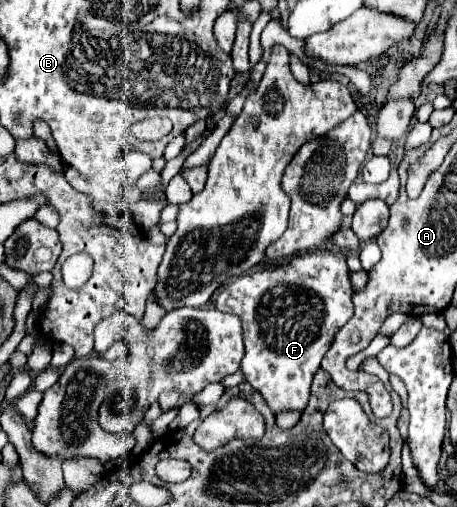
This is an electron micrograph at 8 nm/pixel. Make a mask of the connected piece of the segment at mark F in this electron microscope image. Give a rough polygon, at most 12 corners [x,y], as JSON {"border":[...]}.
{"border":[[345,254],[239,276],[239,370],[273,414],[305,410],[353,316]]}

